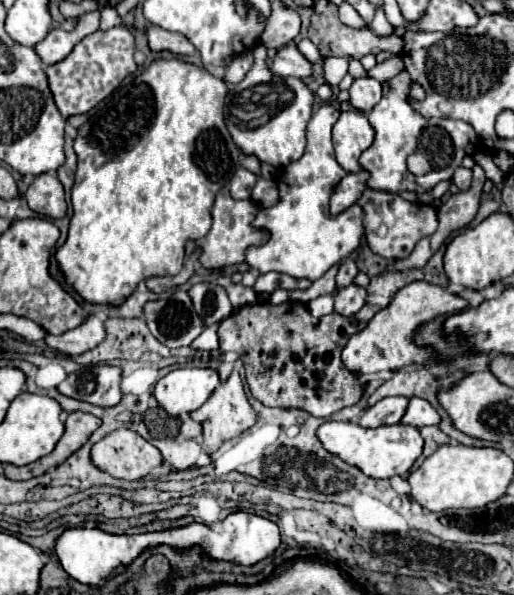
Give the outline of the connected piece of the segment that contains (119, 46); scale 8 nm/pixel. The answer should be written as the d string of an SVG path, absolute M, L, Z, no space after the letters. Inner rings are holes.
M114 26L106 32L94 32L80 40L74 50L60 62L50 64L46 68L48 84L54 94L54 102L64 118L76 116L76 114L86 114L92 110L96 104L100 104L106 96L110 96L120 82L136 72L136 62L134 62L134 38L124 26Z

